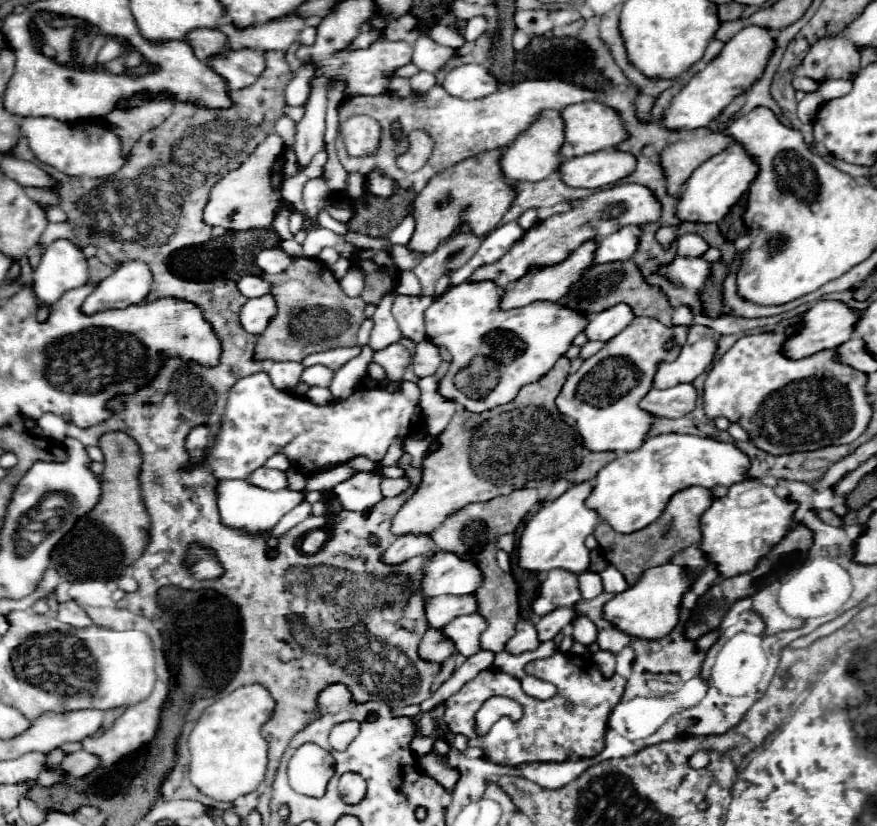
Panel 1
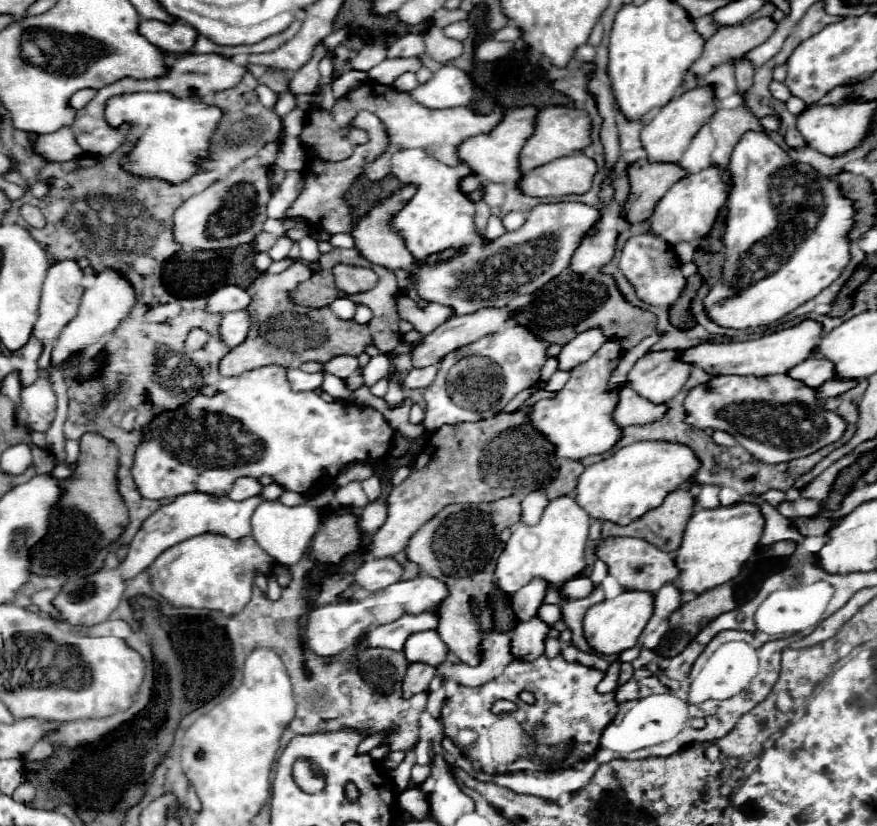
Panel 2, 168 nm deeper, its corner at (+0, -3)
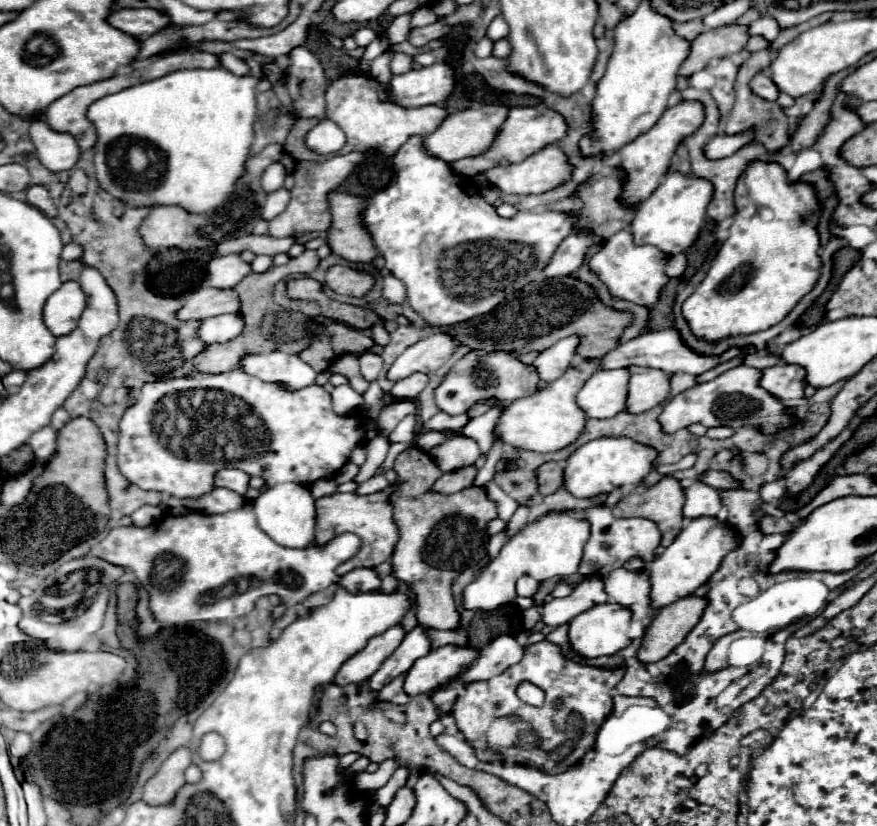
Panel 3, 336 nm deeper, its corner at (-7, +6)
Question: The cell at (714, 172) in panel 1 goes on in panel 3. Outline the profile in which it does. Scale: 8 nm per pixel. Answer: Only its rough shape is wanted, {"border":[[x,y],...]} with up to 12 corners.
{"border":[[670,172],[632,222],[636,244],[684,252],[714,186]]}

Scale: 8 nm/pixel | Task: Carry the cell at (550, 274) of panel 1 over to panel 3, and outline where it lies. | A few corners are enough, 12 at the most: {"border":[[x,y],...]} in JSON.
{"border":[[432,332],[392,364],[388,378],[438,372],[464,356],[446,332]]}

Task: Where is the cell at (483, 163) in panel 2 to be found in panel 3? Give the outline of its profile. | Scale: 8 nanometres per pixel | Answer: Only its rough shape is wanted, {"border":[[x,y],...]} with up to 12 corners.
{"border":[[510,108],[452,112],[426,150],[452,164],[484,154]]}

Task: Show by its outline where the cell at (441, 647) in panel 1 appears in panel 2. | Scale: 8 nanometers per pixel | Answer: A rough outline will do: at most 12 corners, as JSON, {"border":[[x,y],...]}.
{"border":[[411,665],[401,687],[403,697],[427,691],[435,667]]}

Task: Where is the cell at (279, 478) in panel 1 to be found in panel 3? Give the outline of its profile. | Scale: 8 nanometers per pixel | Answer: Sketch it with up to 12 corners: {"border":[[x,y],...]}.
{"border":[[222,468],[214,484],[242,496],[250,486],[250,474],[238,468]]}

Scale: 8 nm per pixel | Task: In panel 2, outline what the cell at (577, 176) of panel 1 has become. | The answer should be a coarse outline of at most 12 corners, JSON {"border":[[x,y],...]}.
{"border":[[571,153],[525,173],[529,197],[581,195],[597,165]]}

